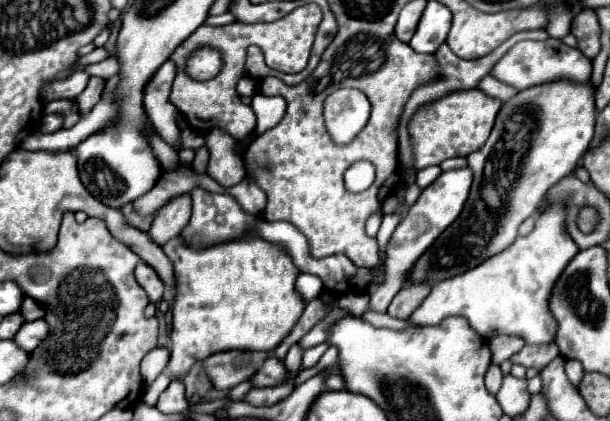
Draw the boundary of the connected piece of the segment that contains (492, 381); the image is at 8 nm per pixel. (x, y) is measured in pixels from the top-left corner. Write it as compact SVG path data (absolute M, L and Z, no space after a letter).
M491 364L491 368L487 370L487 376L485 376L485 386L487 386L487 392L489 394L497 394L499 388L501 388L501 382L503 382L503 374L501 374L501 368Z

